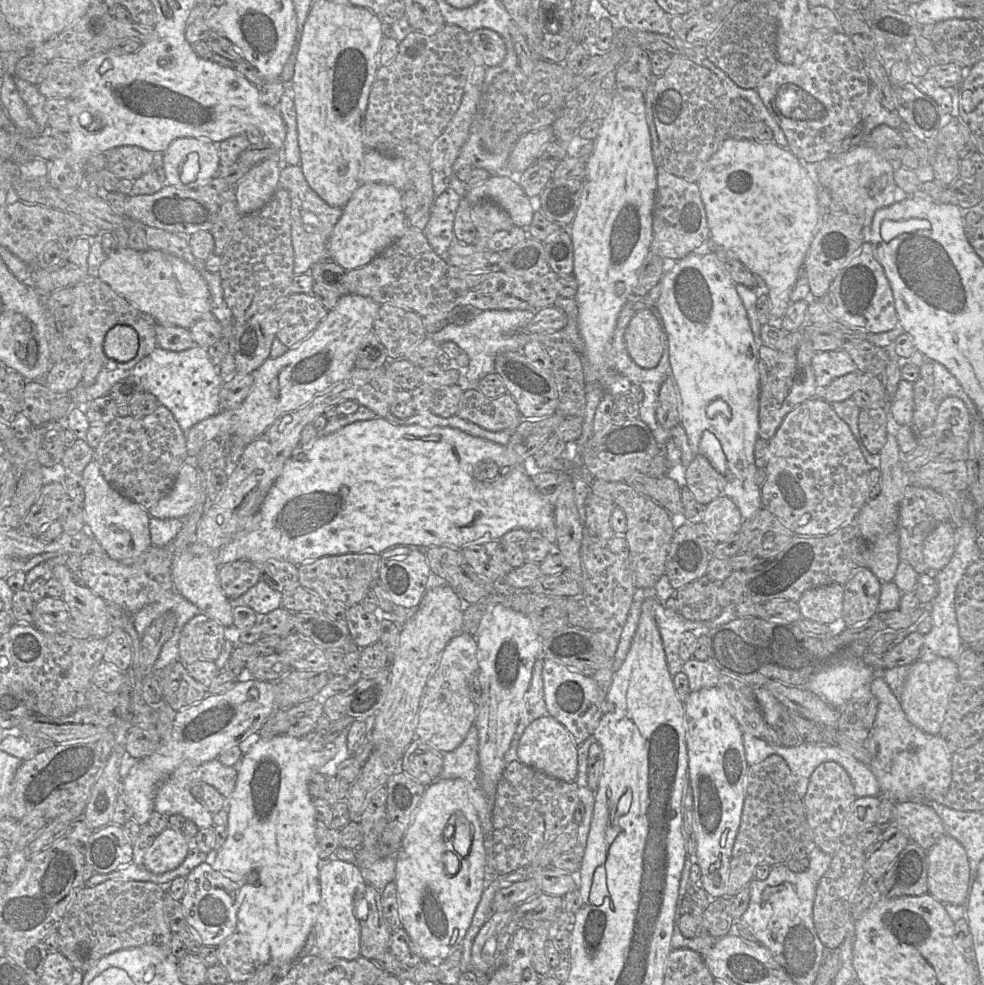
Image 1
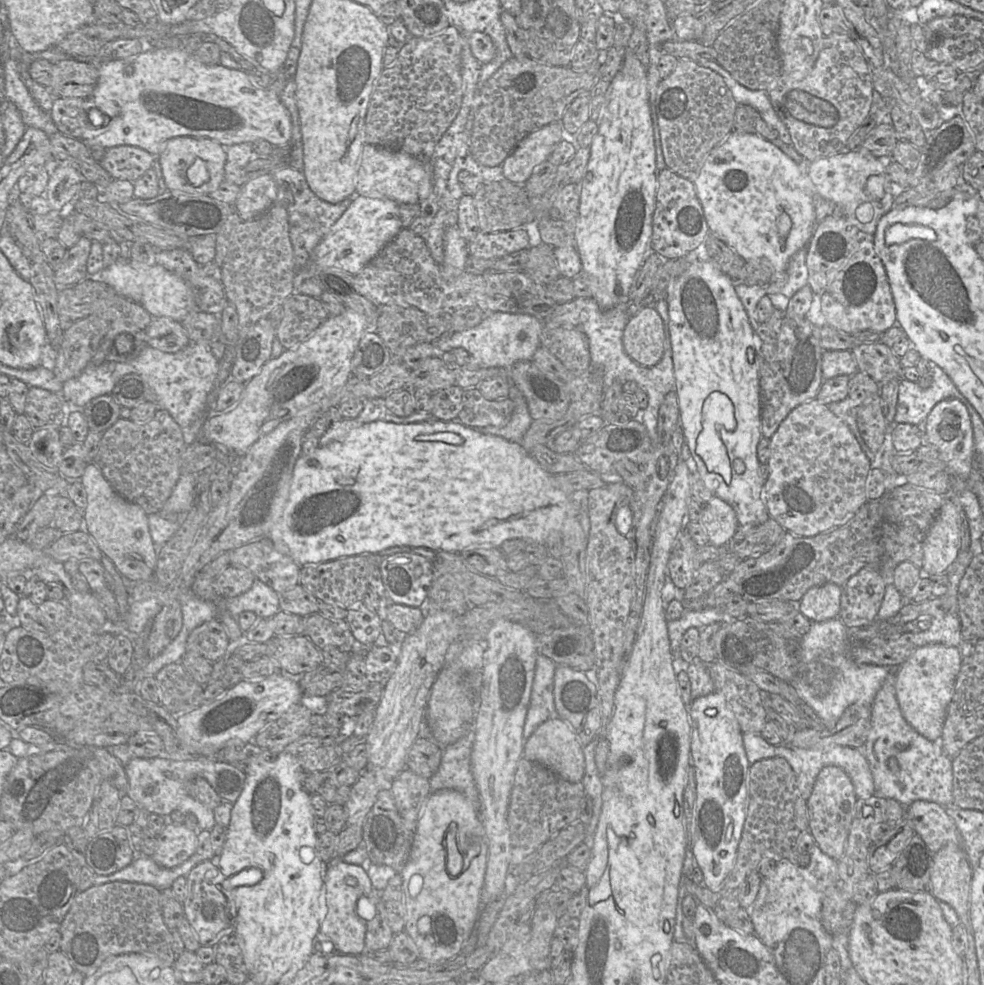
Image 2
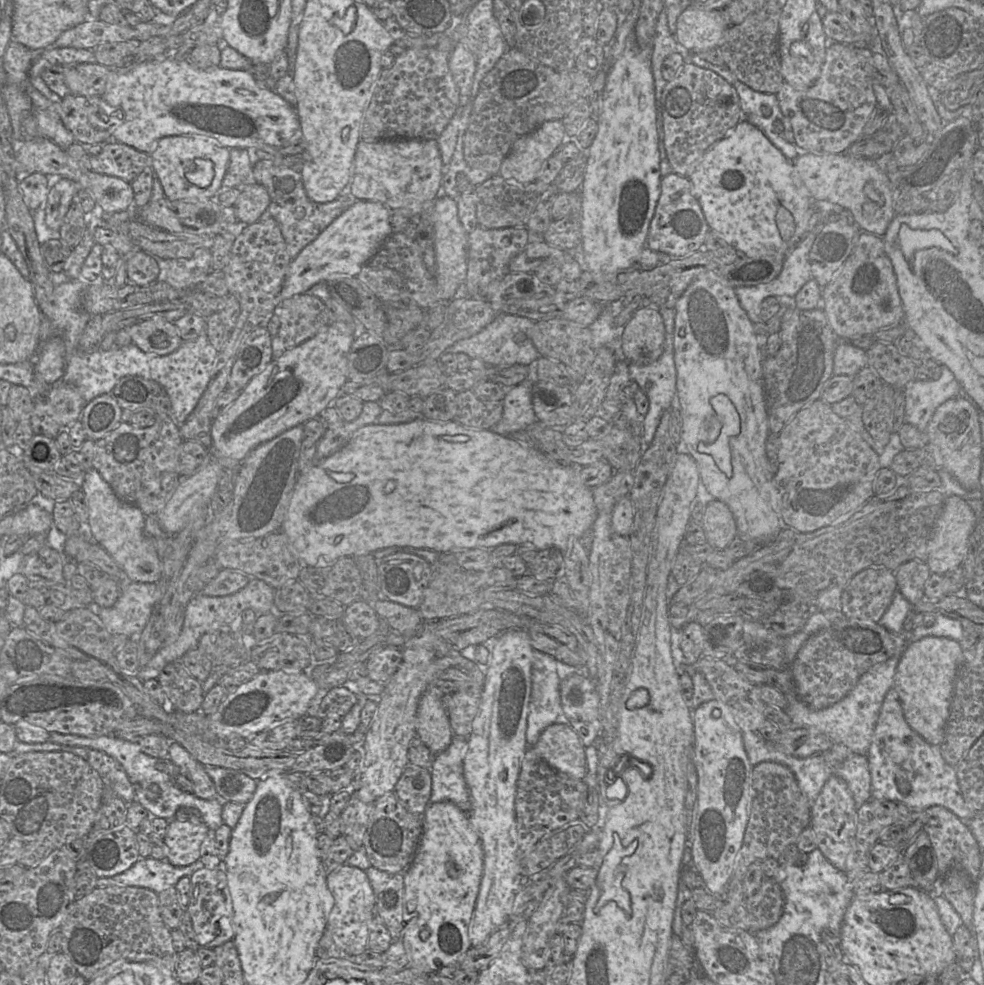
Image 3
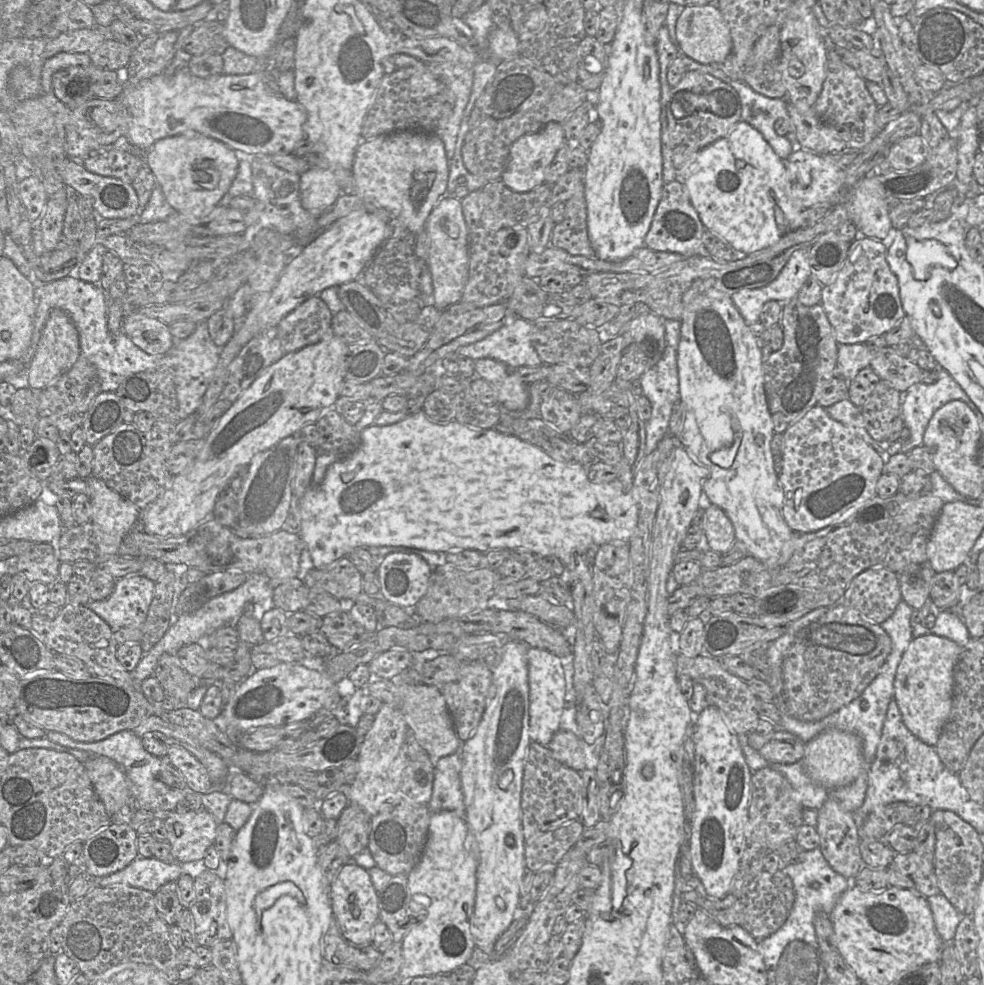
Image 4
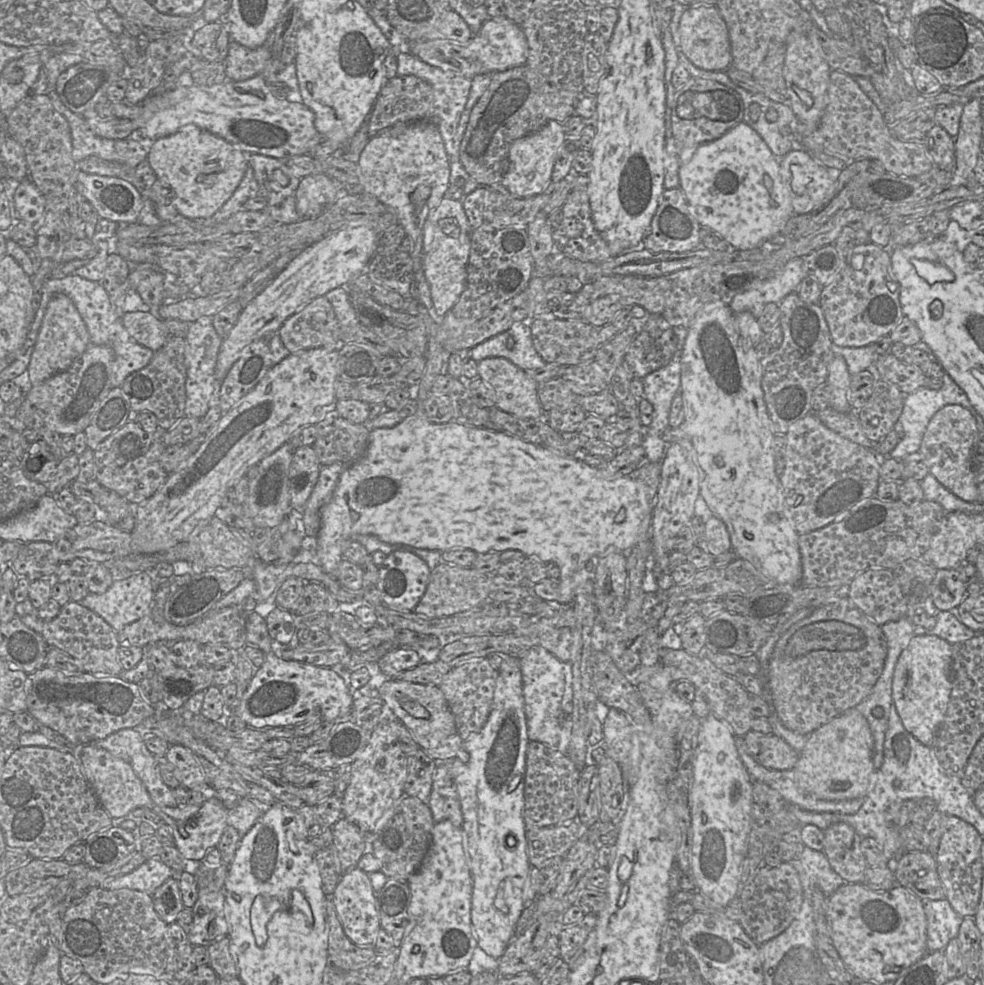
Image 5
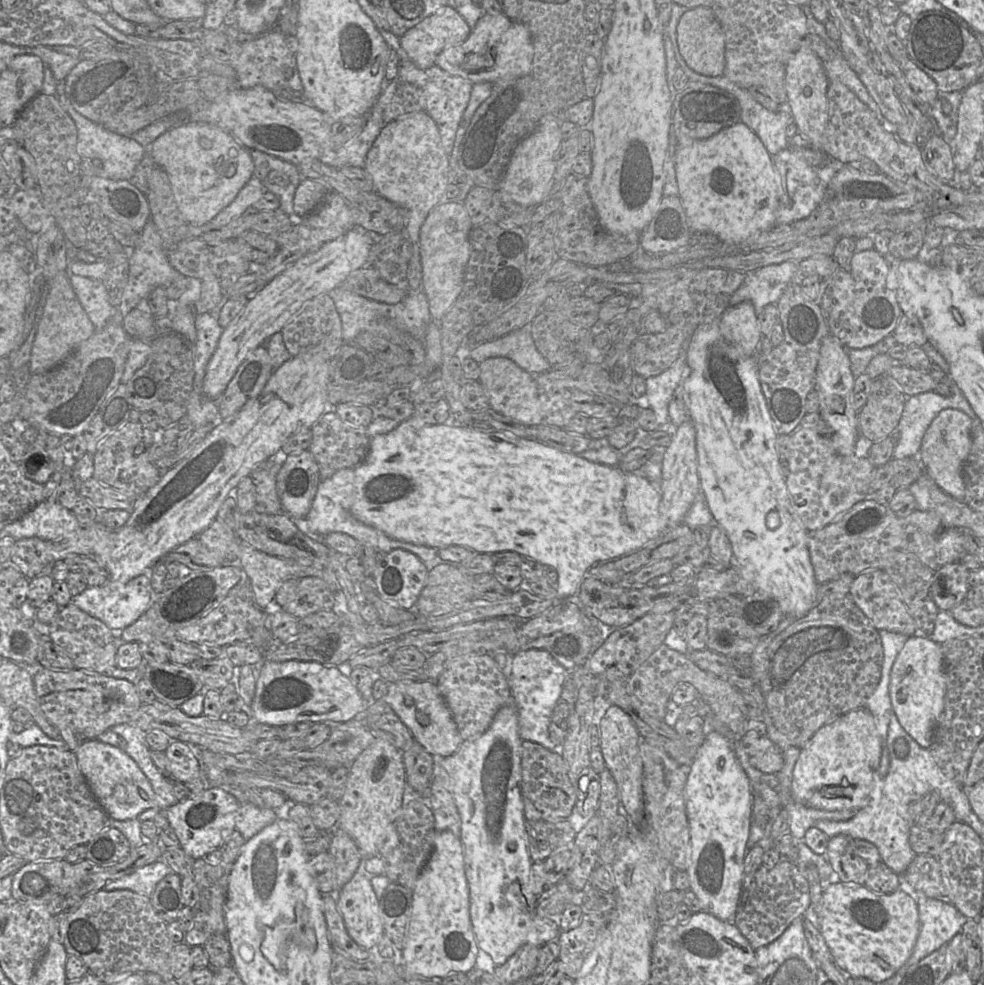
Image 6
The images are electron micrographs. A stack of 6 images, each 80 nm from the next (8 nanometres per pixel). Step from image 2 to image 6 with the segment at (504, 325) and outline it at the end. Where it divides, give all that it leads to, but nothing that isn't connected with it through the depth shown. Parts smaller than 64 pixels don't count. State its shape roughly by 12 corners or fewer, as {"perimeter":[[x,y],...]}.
{"perimeter":[[529,326],[473,344],[477,363],[507,357],[531,375],[551,364],[536,348]]}

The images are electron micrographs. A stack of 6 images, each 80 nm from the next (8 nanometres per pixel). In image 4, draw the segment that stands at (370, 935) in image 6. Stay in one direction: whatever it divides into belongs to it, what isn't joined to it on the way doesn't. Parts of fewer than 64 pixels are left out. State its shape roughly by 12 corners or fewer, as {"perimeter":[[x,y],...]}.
{"perimeter":[[348,860],[330,884],[333,917],[352,945],[379,920],[368,871]]}

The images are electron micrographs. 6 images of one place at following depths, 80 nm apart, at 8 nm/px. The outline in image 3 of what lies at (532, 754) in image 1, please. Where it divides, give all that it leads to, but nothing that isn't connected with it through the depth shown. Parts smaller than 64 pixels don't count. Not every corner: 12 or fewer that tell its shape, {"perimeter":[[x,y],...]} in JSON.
{"perimeter":[[569,724],[549,725],[532,747],[574,779],[587,770],[585,746]]}

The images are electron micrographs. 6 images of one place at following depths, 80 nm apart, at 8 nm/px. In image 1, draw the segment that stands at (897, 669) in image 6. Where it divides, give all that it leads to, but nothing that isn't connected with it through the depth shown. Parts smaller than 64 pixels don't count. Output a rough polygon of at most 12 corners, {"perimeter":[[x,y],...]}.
{"perimeter":[[916,660],[900,693],[908,720],[939,735],[957,662]]}

